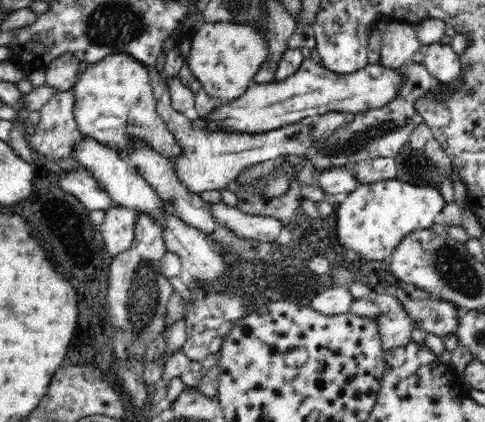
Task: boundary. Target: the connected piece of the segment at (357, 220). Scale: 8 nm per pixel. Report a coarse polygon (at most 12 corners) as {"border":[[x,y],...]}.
{"border":[[398,179],[334,208],[336,242],[369,267],[430,228],[445,199]]}

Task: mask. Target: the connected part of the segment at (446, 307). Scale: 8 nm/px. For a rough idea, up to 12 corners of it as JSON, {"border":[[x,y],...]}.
{"border":[[397,292],[419,330],[456,335],[460,310],[449,301],[409,301]]}

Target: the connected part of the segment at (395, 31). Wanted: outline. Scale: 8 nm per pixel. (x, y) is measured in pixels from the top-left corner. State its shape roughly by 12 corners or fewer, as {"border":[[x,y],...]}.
{"border":[[387,20],[377,64],[400,70],[423,46],[412,24]]}

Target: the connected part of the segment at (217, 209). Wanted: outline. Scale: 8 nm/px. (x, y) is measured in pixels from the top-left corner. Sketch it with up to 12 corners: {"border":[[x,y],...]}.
{"border":[[212,204],[216,220],[241,237],[271,243],[283,227],[276,218]]}

